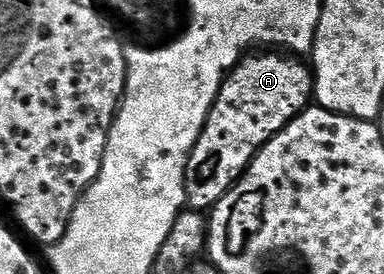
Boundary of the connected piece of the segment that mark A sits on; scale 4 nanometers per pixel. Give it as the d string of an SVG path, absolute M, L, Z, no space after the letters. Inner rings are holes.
M251 52L223 79L217 100L189 156L185 196L192 210L210 212L243 177L257 152L313 102L315 79L306 61L283 52Z

